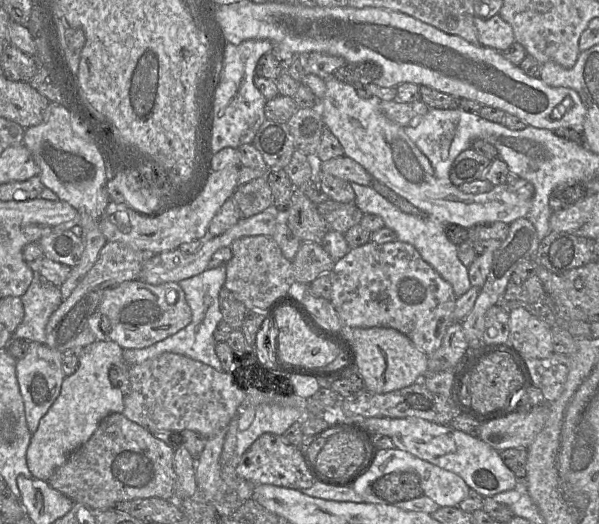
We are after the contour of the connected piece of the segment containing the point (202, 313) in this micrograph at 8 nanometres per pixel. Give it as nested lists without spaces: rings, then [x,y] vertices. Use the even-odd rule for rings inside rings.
[[[222,265],[214,269],[207,268],[202,273],[181,280],[179,285],[183,289],[186,301],[192,312],[191,322],[177,333],[142,349],[123,349],[123,359],[128,366],[143,363],[163,353],[175,353],[190,357],[206,365],[213,367],[219,372],[225,372],[216,355],[214,331],[222,321],[222,313],[219,306],[219,292],[226,280],[226,266]]]

